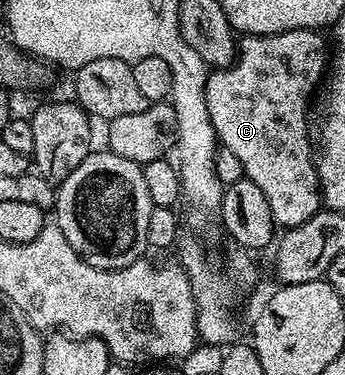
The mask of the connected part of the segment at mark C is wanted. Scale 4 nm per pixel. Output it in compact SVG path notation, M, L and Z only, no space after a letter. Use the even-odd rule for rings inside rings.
M311 28L266 36L242 35L233 63L228 68L210 71L205 77L207 114L211 114L211 126L220 147L231 150L239 158L244 179L255 182L267 194L273 223L282 229L307 222L323 208L311 151L311 132L305 129L309 124L309 99L327 72L327 40L321 36L324 35L320 31Z

